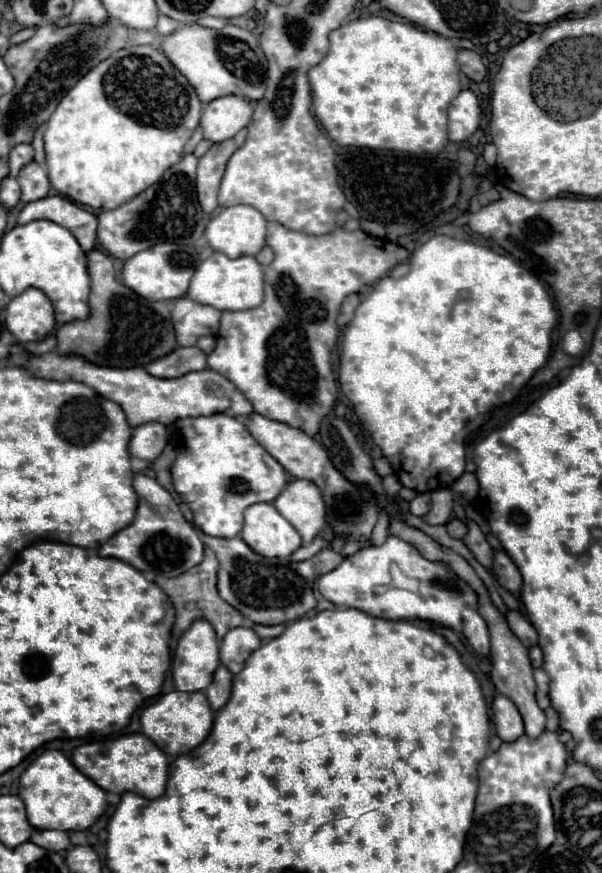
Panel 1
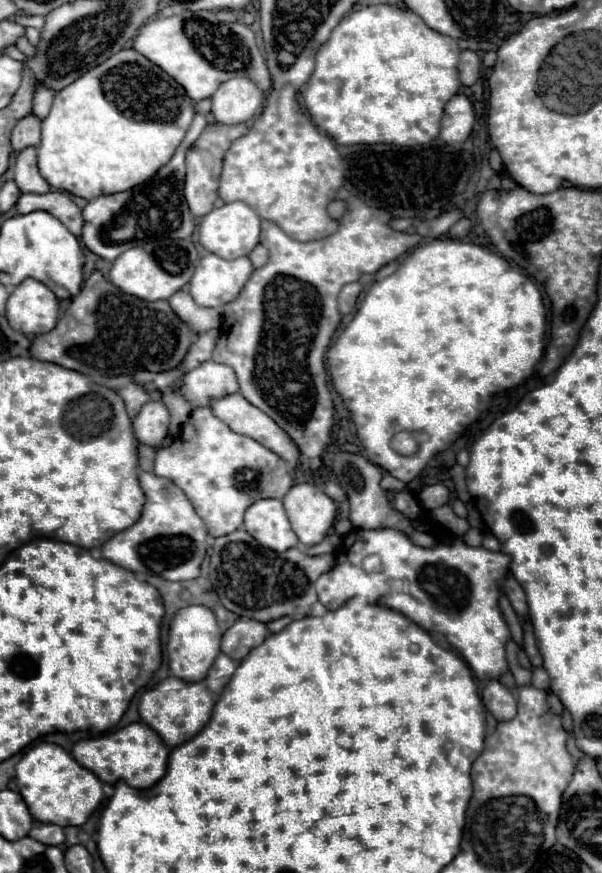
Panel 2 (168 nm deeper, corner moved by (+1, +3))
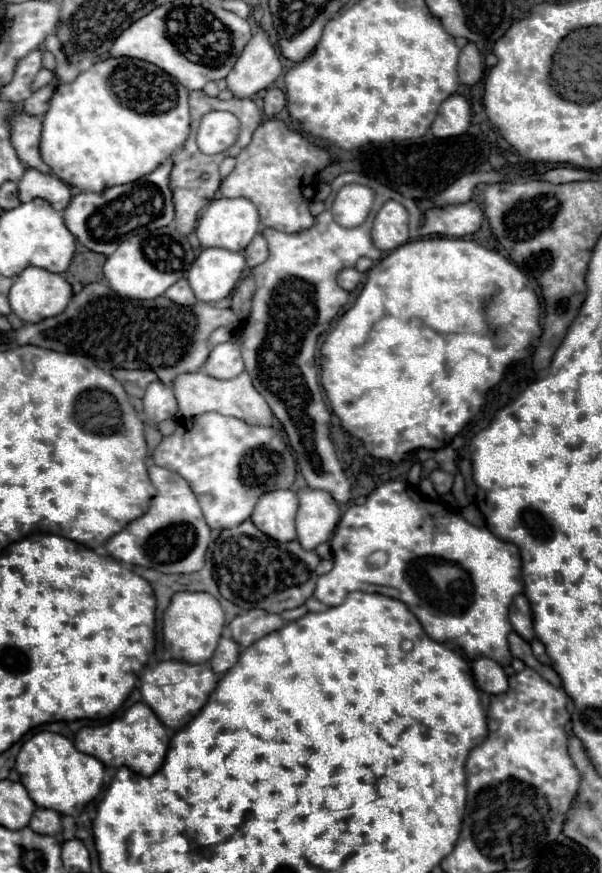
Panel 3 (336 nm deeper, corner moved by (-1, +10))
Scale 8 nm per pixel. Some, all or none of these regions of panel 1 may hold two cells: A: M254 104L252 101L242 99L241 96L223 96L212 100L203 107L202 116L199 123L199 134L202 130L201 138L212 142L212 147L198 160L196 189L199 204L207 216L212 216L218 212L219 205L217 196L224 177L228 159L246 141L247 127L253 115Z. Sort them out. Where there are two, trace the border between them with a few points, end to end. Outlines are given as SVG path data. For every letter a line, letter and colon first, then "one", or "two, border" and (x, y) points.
A: two, border (246, 129), (241, 129), (228, 139), (213, 143)

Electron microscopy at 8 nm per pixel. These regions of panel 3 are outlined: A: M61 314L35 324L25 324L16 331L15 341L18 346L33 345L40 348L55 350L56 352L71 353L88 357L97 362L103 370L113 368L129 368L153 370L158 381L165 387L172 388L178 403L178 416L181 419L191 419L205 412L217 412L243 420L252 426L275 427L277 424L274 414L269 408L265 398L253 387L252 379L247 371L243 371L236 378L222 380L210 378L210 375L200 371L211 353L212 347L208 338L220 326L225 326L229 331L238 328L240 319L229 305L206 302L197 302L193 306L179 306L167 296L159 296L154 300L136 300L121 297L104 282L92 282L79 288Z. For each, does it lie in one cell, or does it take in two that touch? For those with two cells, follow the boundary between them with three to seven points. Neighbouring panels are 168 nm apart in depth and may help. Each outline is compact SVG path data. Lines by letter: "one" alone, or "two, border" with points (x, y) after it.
A: two, border (199, 371), (181, 373), (174, 380), (172, 387)

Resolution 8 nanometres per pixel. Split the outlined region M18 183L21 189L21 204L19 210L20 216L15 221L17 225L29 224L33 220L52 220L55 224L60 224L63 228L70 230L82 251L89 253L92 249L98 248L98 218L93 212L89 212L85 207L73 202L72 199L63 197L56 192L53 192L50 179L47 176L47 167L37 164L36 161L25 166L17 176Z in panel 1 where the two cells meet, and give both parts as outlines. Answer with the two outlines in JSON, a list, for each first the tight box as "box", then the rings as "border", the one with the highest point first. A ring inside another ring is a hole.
[{"box":[17,161,53,205],"border":[[[36,161],[25,166],[17,179],[21,189],[22,205],[40,200],[53,192],[47,176],[47,167],[37,164]]]},{"box":[15,192,98,253],"border":[[[52,192],[40,200],[20,206],[20,209],[22,212],[15,224],[29,224],[33,220],[41,219],[52,220],[55,224],[70,230],[85,253],[98,248],[97,215],[73,202],[72,199]]]}]

